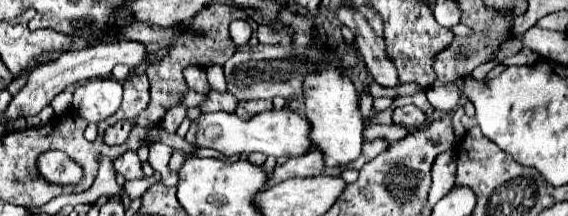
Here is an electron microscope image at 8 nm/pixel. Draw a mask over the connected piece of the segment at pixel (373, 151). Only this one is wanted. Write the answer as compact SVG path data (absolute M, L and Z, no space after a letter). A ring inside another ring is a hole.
M383 138L373 140L373 142L365 142L361 156L355 160L355 168L361 170L363 164L371 162L371 158L377 158L381 152L385 152L385 150L389 150L389 148L391 148L391 142L389 142L389 140L383 140Z

